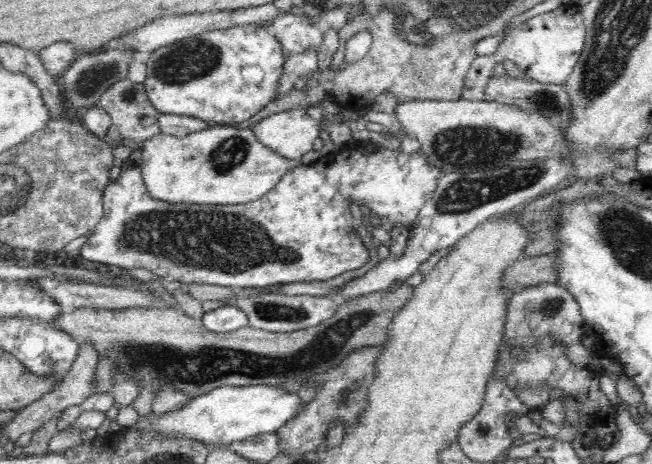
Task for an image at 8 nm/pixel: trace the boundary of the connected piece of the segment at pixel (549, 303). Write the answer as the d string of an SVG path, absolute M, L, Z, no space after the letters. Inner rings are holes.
M541 282L525 287L523 291L510 298L502 342L513 342L518 346L522 342L530 342L534 334L540 335L548 331L550 335L562 339L572 361L586 366L592 362L592 352L580 344L581 337L585 334L584 327L584 315L574 293L560 282Z

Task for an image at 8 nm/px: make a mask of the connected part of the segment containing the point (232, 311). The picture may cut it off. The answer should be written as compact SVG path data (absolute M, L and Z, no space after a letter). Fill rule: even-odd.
M230 304L205 312L201 318L210 332L218 334L234 332L249 325L248 315L240 307Z

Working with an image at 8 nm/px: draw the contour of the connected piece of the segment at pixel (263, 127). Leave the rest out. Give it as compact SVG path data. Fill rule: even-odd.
M288 110L272 114L252 126L259 142L286 161L299 161L317 148L322 131L316 119L306 110Z

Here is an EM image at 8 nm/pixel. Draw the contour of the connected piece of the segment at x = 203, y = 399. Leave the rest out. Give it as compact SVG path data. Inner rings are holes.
M230 385L221 386L208 394L194 397L178 413L169 413L162 418L149 414L146 418L140 418L135 427L156 429L158 433L166 433L167 435L184 435L184 437L193 438L204 444L212 442L217 445L258 434L280 432L289 421L307 409L307 404L302 402L298 392L284 389L284 387L270 385L237 387Z

